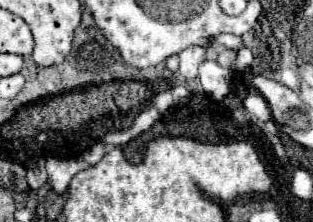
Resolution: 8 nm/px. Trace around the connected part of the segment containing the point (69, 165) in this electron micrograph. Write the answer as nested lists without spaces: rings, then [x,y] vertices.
[[[50,158],[46,168],[48,168],[48,176],[50,176],[50,184],[52,190],[56,194],[64,194],[68,190],[70,178],[78,172],[90,168],[91,165],[84,161],[74,160],[74,158]]]

